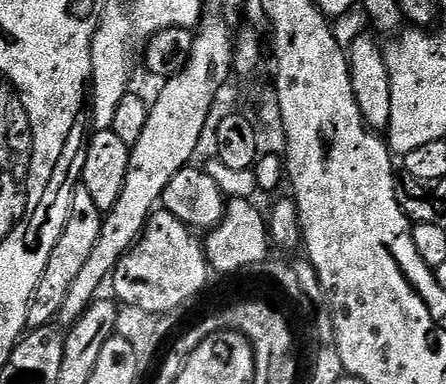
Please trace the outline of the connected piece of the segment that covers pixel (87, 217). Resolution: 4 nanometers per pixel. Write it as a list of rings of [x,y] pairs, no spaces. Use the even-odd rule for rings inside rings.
[[[75,187],[72,194],[70,217],[64,226],[64,234],[60,234],[60,242],[56,242],[56,250],[52,250],[52,258],[48,258],[48,266],[44,266],[44,274],[40,278],[40,286],[34,291],[34,301],[30,304],[27,329],[45,328],[51,322],[58,320],[60,310],[64,306],[64,298],[68,298],[68,290],[72,282],[76,282],[81,268],[88,262],[92,250],[100,238],[103,213],[96,206],[92,194],[84,187]]]

